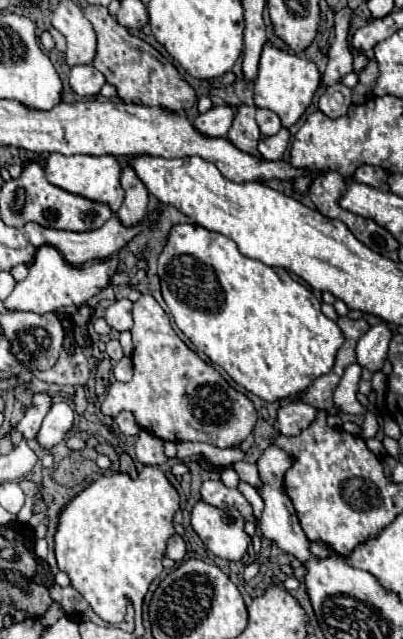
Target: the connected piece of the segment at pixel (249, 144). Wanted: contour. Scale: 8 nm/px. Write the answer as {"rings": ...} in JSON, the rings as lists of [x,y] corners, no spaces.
{"rings":[[[246,104],[238,106],[236,116],[234,116],[234,122],[232,122],[230,130],[228,130],[228,140],[236,148],[240,148],[240,150],[244,150],[248,154],[260,156],[256,152],[260,130],[258,130],[258,124],[254,120],[254,114],[256,114],[256,106],[246,106]]]}

